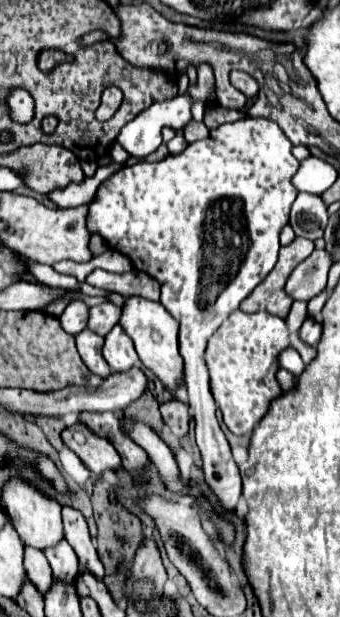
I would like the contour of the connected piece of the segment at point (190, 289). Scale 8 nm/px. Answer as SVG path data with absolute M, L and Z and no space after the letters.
M246 116L238 122L222 124L210 130L206 140L188 144L186 150L176 156L170 154L160 162L142 160L118 170L100 184L96 200L88 208L88 230L100 234L110 248L128 256L136 270L142 270L160 282L160 304L180 324L180 354L184 358L188 406L194 412L196 442L202 454L202 472L224 512L236 512L242 494L242 480L232 458L230 444L216 420L216 404L208 386L208 370L202 356L208 338L222 320L238 310L240 302L270 274L276 264L280 250L278 234L288 224L290 206L298 194L292 184L298 164L300 162L292 156L292 142L274 120Z

